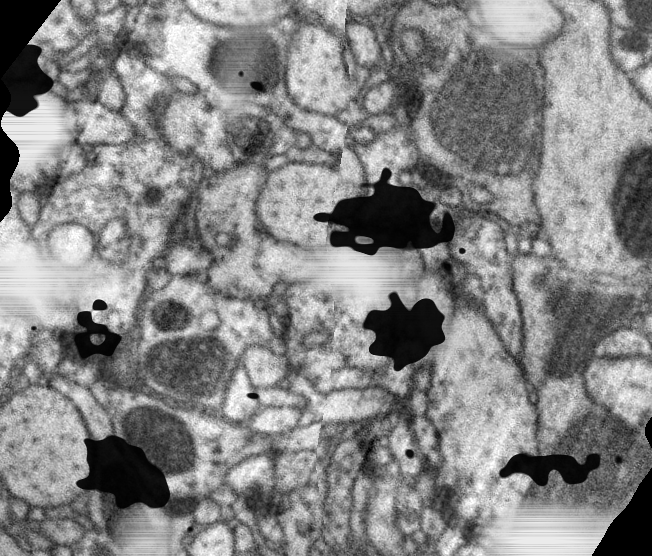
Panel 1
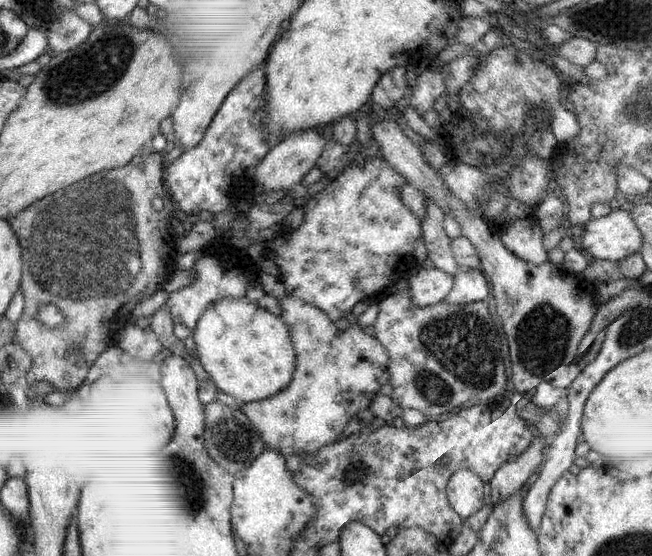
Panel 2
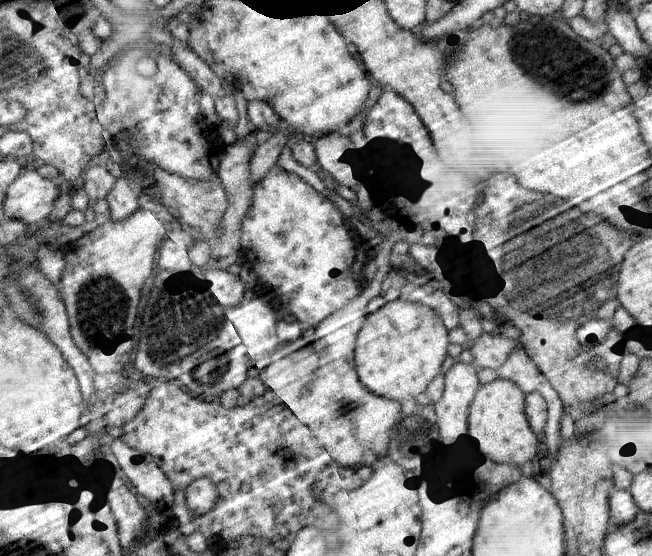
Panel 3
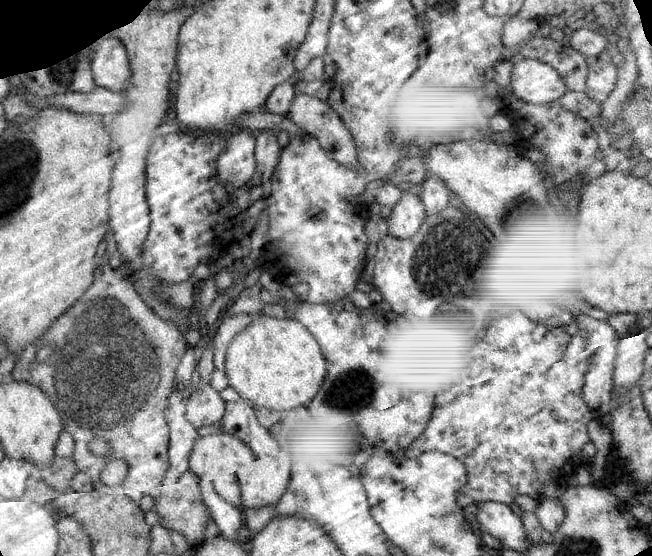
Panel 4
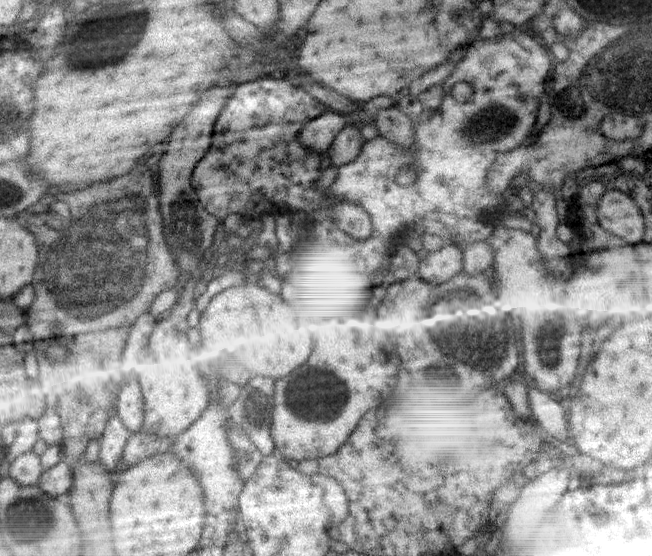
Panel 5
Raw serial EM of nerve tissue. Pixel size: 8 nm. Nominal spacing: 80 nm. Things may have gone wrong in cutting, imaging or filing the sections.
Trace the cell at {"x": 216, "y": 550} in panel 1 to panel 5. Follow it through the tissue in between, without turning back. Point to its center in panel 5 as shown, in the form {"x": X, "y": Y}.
{"x": 617, "y": 212}

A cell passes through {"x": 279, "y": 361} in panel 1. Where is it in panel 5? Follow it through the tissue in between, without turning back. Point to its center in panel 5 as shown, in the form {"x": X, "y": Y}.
{"x": 446, "y": 261}

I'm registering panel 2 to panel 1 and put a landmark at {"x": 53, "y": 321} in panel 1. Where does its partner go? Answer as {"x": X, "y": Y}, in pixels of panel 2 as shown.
{"x": 530, "y": 465}

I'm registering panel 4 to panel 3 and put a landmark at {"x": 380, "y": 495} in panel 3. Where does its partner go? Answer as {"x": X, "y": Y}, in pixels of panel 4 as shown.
{"x": 400, "y": 475}

